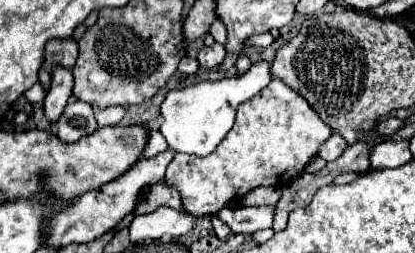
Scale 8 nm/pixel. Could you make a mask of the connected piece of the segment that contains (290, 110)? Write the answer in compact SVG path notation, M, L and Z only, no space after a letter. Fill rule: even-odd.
M272 78L272 82L258 92L252 100L246 100L244 104L240 104L240 108L236 110L236 122L232 126L232 130L228 132L228 136L218 144L216 152L212 152L210 156L204 158L196 158L196 156L188 156L188 154L176 154L166 170L166 180L168 184L176 186L184 208L192 214L214 214L220 208L224 208L230 200L242 198L248 190L254 190L258 186L278 186L282 188L284 184L288 184L288 180L292 180L292 176L300 174L306 166L306 162L318 154L318 148L332 136L332 128L328 128L328 124L324 124L316 112L312 112L310 104L292 88L288 88L284 82L280 82L278 78Z

